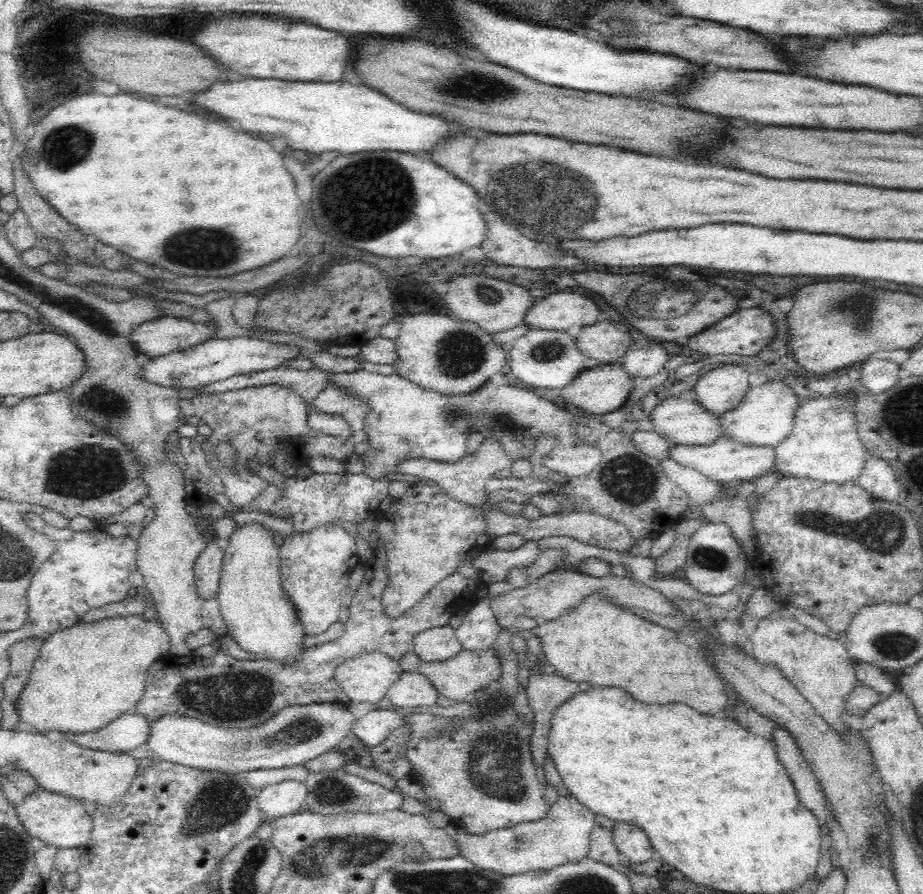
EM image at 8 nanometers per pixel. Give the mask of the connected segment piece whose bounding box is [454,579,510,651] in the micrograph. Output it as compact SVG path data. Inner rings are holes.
M504 579L501 582L491 583L491 594L475 602L462 614L462 621L454 630L456 638L460 641L462 649L481 651L490 648L498 632L500 623L490 608L490 602L496 598L496 594L507 589L510 582Z

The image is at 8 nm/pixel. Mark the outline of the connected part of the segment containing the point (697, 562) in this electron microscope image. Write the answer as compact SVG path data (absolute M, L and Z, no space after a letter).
M711 523L701 526L692 534L686 563L680 575L686 578L697 592L720 596L740 586L739 583L744 580L746 564L747 557L734 539L730 528L724 523Z

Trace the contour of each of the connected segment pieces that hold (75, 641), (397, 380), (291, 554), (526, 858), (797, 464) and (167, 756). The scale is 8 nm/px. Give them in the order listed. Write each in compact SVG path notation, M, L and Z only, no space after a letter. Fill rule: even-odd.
M126 615L119 617L108 617L95 621L86 621L83 623L74 623L66 628L53 632L44 642L42 642L36 662L32 666L29 680L16 702L16 709L20 713L20 719L24 722L29 722L36 730L34 733L45 734L49 731L62 731L70 733L85 733L92 732L106 726L109 722L116 720L120 715L126 712L130 712L134 708L135 704L142 698L145 691L146 678L148 668L151 664L158 660L164 654L167 654L170 648L170 637L168 633L160 627L160 624L155 620L144 620L141 615Z
M311 366L308 370L298 370L294 368L278 367L272 370L260 372L248 372L238 374L230 378L219 380L201 386L203 394L220 394L230 390L240 390L242 388L266 386L266 384L279 384L286 388L291 388L300 395L306 403L312 402L318 396L322 388L328 384L335 384L345 388L350 394L363 400L369 411L364 419L364 430L367 440L370 441L369 449L362 454L363 472L374 480L386 479L386 474L394 474L396 466L404 460L412 458L425 458L426 460L436 460L440 462L455 463L466 455L467 437L471 431L481 432L482 436L494 437L502 443L502 449L510 455L514 462L517 459L528 460L534 450L535 440L538 435L554 435L556 438L562 435L569 435L575 432L573 427L574 416L566 410L552 404L548 399L543 399L536 392L515 387L512 381L508 385L494 386L485 383L476 388L470 394L454 394L452 396L440 394L430 388L422 388L412 381L402 378L396 374L384 376L380 373L369 372L367 369L358 369L353 373L335 373Z
M334 523L308 532L293 532L279 544L282 591L296 607L303 634L322 634L338 620L343 591L348 587L349 577L362 563L357 554L355 536L346 532L340 524Z
M570 793L570 798L559 796L548 814L534 822L522 822L481 835L470 834L452 822L448 823L444 830L454 839L460 854L478 868L510 876L528 871L548 870L565 862L578 862L588 856L590 831L595 825L594 815L592 810Z
M846 396L805 399L799 404L790 434L774 447L774 464L781 477L810 477L834 484L856 481L870 456L858 437L856 414L848 410L850 404L852 400Z
M310 703L305 705L290 705L281 708L271 719L262 724L248 728L222 728L210 725L194 716L180 715L180 713L168 713L149 721L149 735L145 742L148 750L161 760L181 764L193 769L207 771L229 772L230 775L249 775L251 770L286 768L297 764L305 764L334 746L338 746L342 739L351 731L356 718L346 705L334 703Z

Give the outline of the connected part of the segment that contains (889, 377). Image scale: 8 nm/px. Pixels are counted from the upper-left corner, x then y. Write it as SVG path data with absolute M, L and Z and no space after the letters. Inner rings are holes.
M868 358L860 370L860 374L862 374L860 383L868 391L880 394L880 392L896 386L898 372L900 372L900 365L896 362L887 359Z

